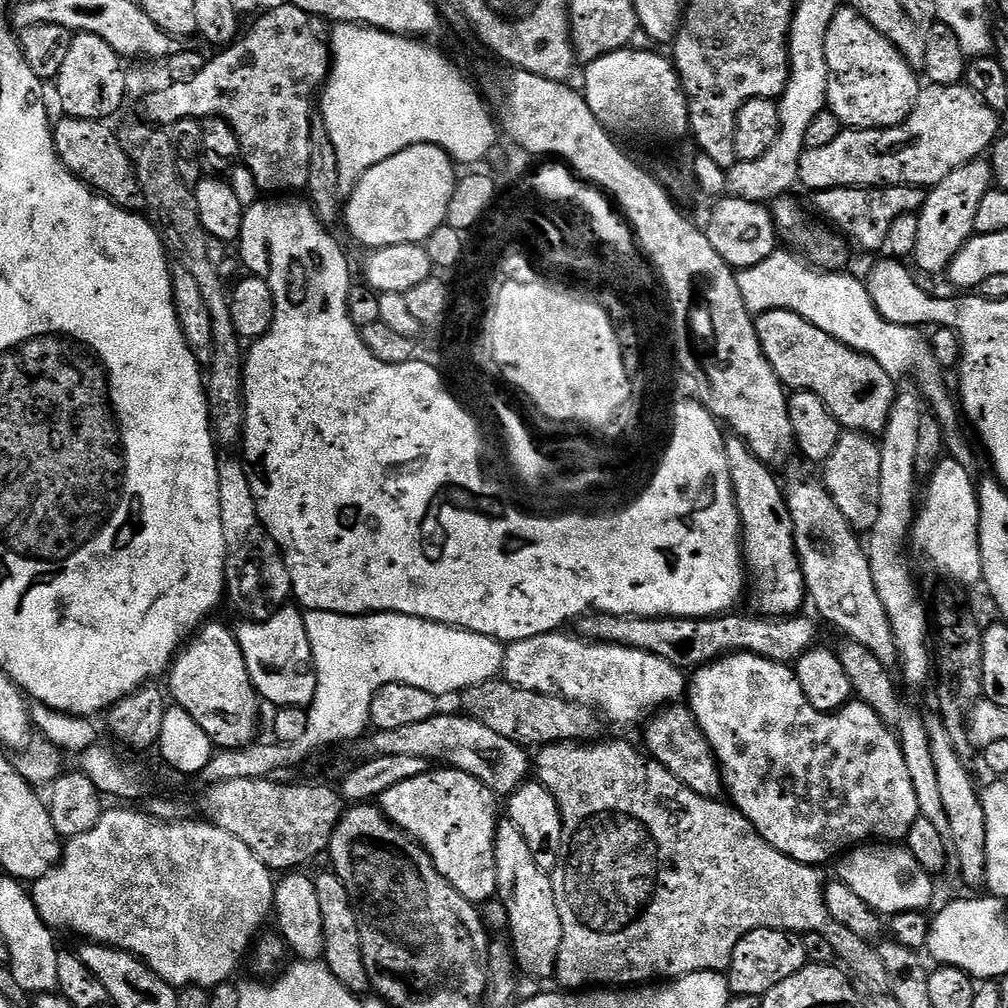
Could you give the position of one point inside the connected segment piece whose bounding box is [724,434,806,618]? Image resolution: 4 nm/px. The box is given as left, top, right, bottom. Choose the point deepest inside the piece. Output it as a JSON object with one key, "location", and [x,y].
{"location":[768,541]}

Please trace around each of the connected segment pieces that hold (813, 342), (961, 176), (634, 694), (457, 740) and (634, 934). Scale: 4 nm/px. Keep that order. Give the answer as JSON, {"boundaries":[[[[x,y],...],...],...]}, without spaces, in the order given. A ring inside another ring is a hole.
{"boundaries":[[[[762,312],[755,317],[755,321],[762,350],[785,389],[818,394],[818,398],[826,402],[830,414],[834,414],[840,423],[841,429],[883,433],[896,402],[898,387],[897,381],[873,356],[835,340],[826,334],[826,330],[818,330],[818,326],[793,312]]],[[[981,158],[971,160],[966,166],[954,170],[950,178],[942,178],[942,182],[925,195],[924,207],[918,213],[920,222],[914,255],[917,269],[920,267],[924,272],[942,274],[949,271],[952,260],[976,232],[980,207],[984,205],[984,198],[993,184],[994,169],[987,159]]],[[[557,630],[507,645],[503,679],[522,690],[534,690],[538,694],[561,696],[579,704],[586,704],[607,719],[609,716],[616,724],[636,724],[640,719],[643,721],[653,710],[683,701],[680,700],[683,696],[685,699],[685,673],[666,658],[660,658],[658,654],[646,650],[627,648],[625,644],[597,644],[595,640],[585,640],[576,634],[563,636],[564,634]]],[[[437,714],[426,718],[426,722],[414,722],[411,726],[401,726],[399,730],[373,731],[367,737],[369,753],[372,756],[406,754],[429,762],[440,760],[436,762],[470,774],[500,798],[521,788],[530,776],[530,756],[524,753],[527,752],[525,745],[510,742],[510,738],[502,738],[502,734],[494,734],[490,726],[482,726],[482,722],[473,716],[459,715]]],[[[624,740],[605,742],[569,742],[567,744],[546,744],[534,756],[534,772],[538,775],[539,783],[545,784],[560,806],[560,813],[564,818],[564,847],[566,855],[562,860],[564,877],[558,880],[558,899],[560,902],[560,917],[562,918],[562,950],[560,960],[556,963],[555,979],[565,984],[568,990],[584,990],[589,986],[640,986],[645,982],[668,982],[673,978],[689,976],[695,972],[723,973],[730,966],[734,946],[748,932],[759,928],[773,928],[779,932],[825,932],[828,936],[836,936],[840,944],[853,943],[854,937],[850,930],[846,930],[832,919],[824,901],[826,880],[820,877],[819,867],[798,862],[792,856],[782,854],[750,821],[740,813],[731,803],[711,800],[699,796],[690,790],[666,766],[649,758],[632,744]]]]}

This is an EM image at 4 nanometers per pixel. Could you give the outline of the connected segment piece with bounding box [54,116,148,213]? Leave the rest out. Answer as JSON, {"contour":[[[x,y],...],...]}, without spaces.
{"contour":[[[73,116],[57,119],[54,124],[56,149],[64,159],[64,165],[89,188],[115,202],[119,208],[143,213],[148,206],[144,197],[144,187],[127,150],[124,149],[123,139],[117,133],[116,136],[112,133],[110,125],[111,123],[103,120],[87,120]]]}

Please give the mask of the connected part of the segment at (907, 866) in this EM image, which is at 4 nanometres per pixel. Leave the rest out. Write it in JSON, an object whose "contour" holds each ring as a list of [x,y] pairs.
{"contour":[[[865,842],[841,855],[838,860],[838,878],[862,902],[869,904],[875,912],[891,918],[900,912],[922,912],[931,909],[936,896],[933,873],[927,872],[908,852],[907,847],[896,842]]]}

